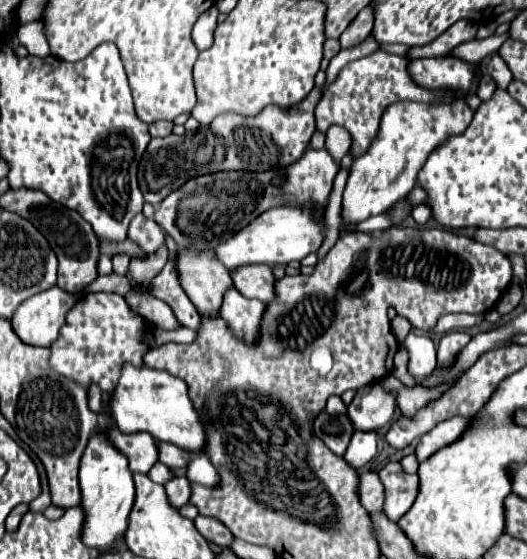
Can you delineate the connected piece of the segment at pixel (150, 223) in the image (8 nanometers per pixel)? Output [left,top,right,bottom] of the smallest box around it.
[128,214,166,254]

